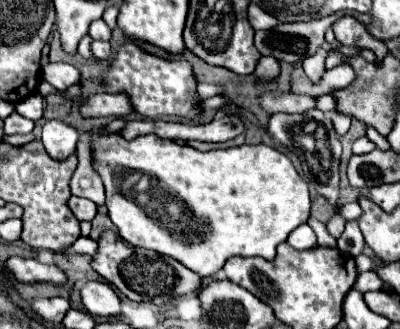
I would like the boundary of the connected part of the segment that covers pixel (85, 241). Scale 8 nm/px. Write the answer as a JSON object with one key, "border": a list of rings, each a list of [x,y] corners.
{"border":[[[80,236],[80,240],[76,242],[76,246],[72,246],[72,252],[94,256],[94,254],[96,254],[96,248],[98,248],[98,244],[96,244],[92,238],[84,238],[84,236]]]}

